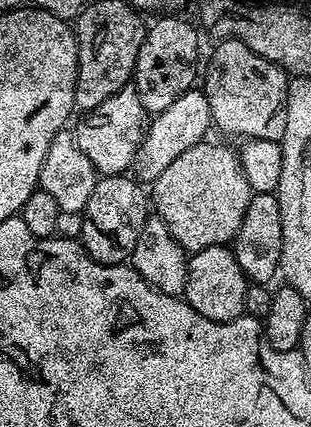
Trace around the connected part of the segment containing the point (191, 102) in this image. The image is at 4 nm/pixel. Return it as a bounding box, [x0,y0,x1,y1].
[131,88,213,183]

